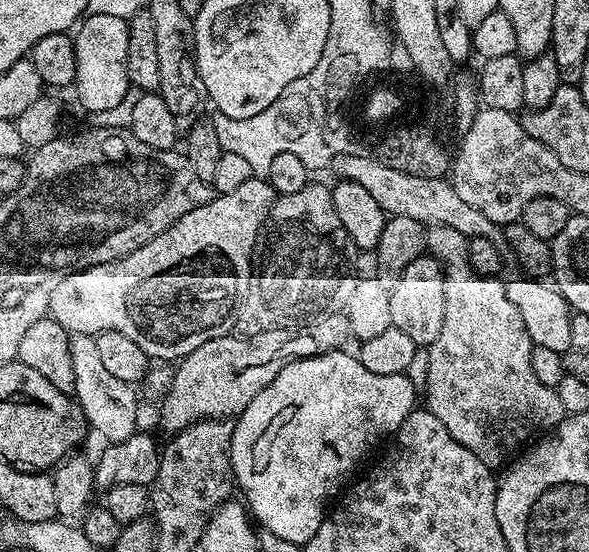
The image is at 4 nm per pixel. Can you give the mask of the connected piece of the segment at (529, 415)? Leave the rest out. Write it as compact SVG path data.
M433 224L424 234L427 251L444 269L446 314L442 314L442 330L438 338L434 338L434 342L426 348L428 369L422 396L428 399L428 411L434 414L434 418L441 420L442 426L450 430L456 441L466 446L466 450L470 450L470 454L474 454L474 458L478 458L488 468L500 470L533 438L559 426L566 414L556 389L542 386L542 382L538 382L534 375L534 369L530 366L534 345L526 334L522 314L518 314L514 302L506 298L505 281L494 276L479 276L472 269L468 261L468 242L469 237L458 234L458 230L451 226Z

